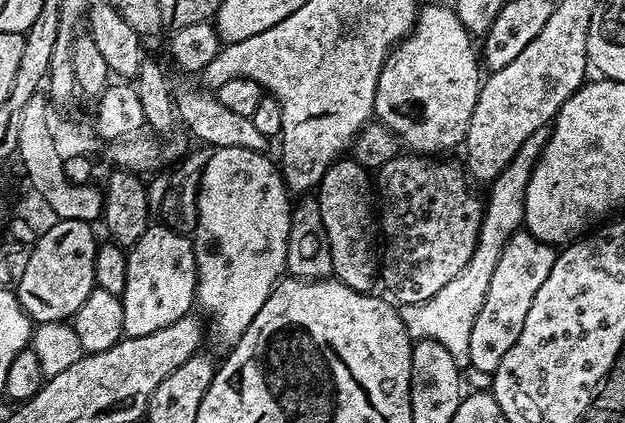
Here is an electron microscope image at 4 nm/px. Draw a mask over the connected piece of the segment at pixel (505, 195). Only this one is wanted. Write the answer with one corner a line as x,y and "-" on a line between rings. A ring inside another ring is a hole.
503,171
490,184
491,197
485,201
483,223
479,227
479,240
475,246
473,257
445,289
437,289
433,297
424,303
402,304
403,324
412,340
436,339
455,358
460,369
471,367
469,357
469,333
473,333
473,321
477,321
477,313
485,301
485,293
489,289
489,281
493,277
493,269
497,269
497,261
501,257
507,240
520,230
523,223
523,203
527,199
527,187
507,187
507,172

